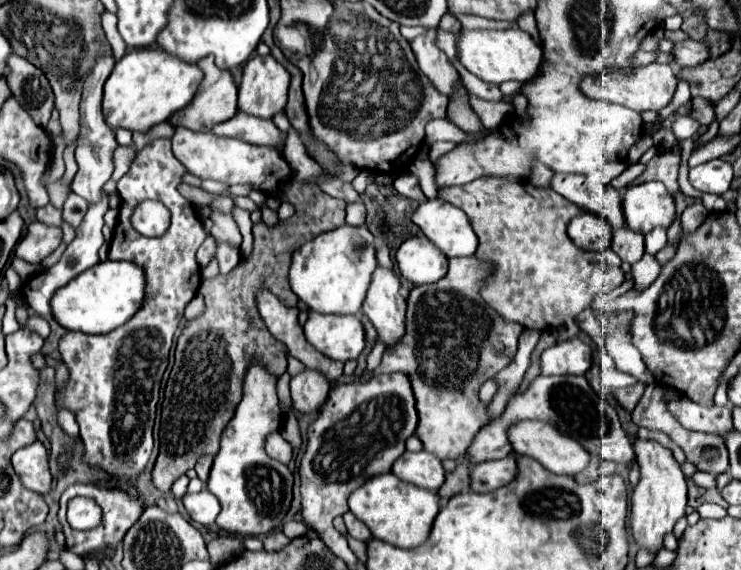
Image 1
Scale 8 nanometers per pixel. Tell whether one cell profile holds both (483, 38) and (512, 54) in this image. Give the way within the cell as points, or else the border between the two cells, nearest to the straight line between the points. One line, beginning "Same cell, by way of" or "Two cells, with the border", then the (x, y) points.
Same cell, by way of (498, 48)

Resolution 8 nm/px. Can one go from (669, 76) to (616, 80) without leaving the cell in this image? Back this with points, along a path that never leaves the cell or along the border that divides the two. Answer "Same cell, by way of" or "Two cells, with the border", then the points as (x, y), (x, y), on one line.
Same cell, by way of (642, 82)

